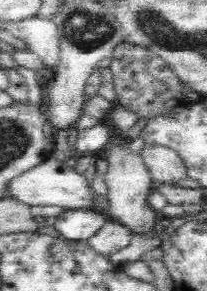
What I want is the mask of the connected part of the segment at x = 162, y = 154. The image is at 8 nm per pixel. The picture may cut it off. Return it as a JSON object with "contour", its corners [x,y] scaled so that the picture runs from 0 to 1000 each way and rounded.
{"contour":[[[700,505],[676,536],[749,629],[826,632],[908,608],[903,574],[845,515]]]}

